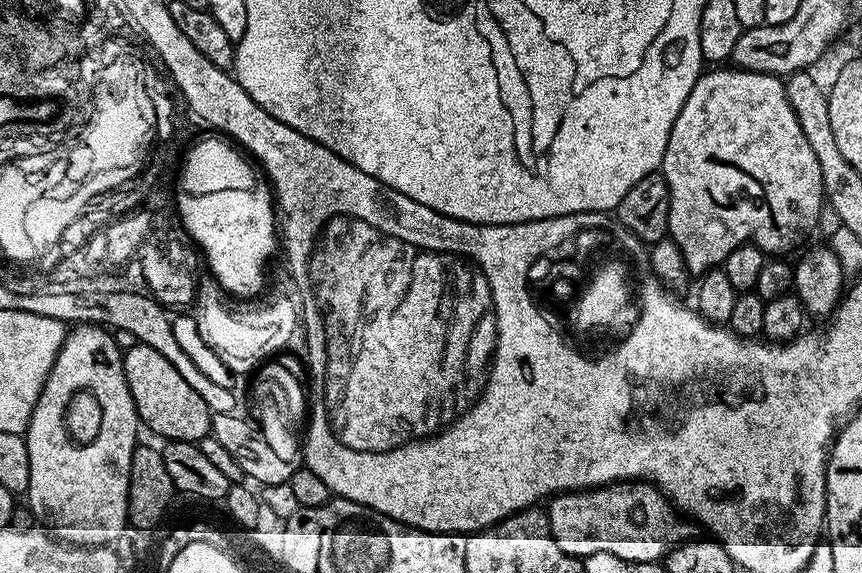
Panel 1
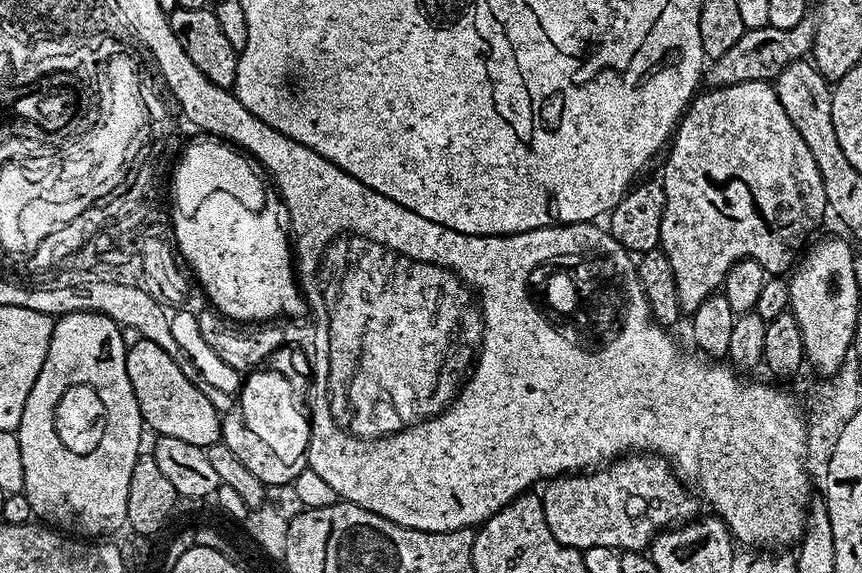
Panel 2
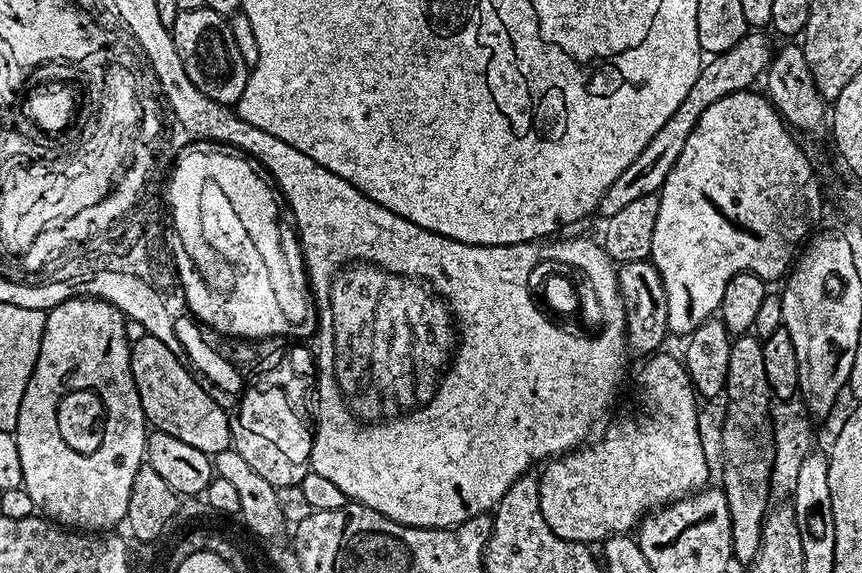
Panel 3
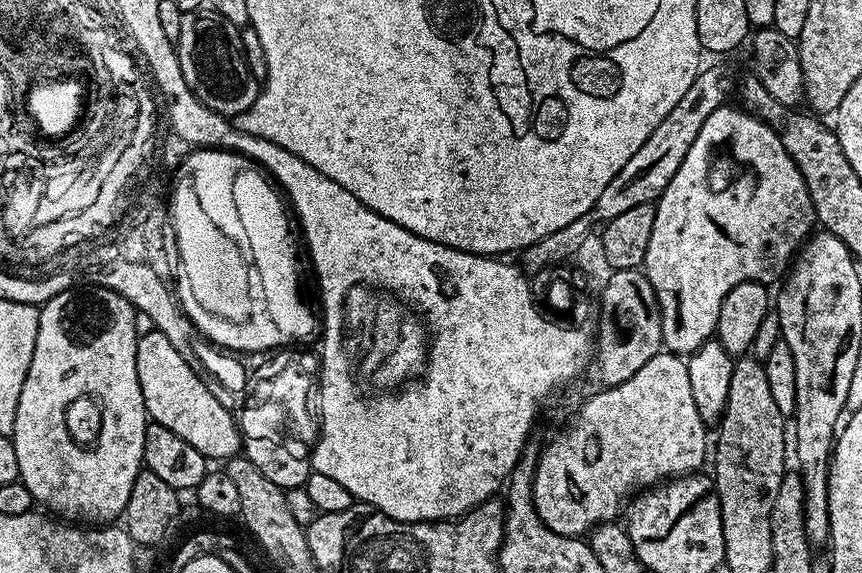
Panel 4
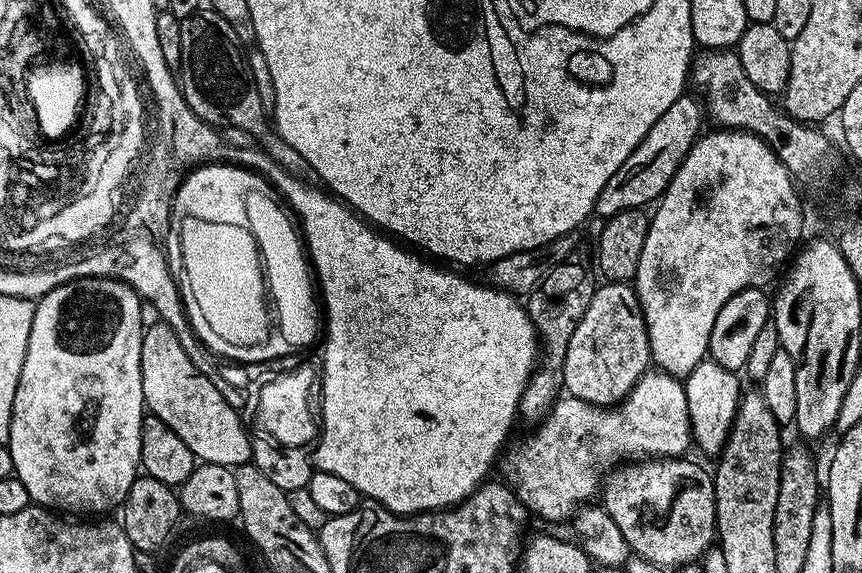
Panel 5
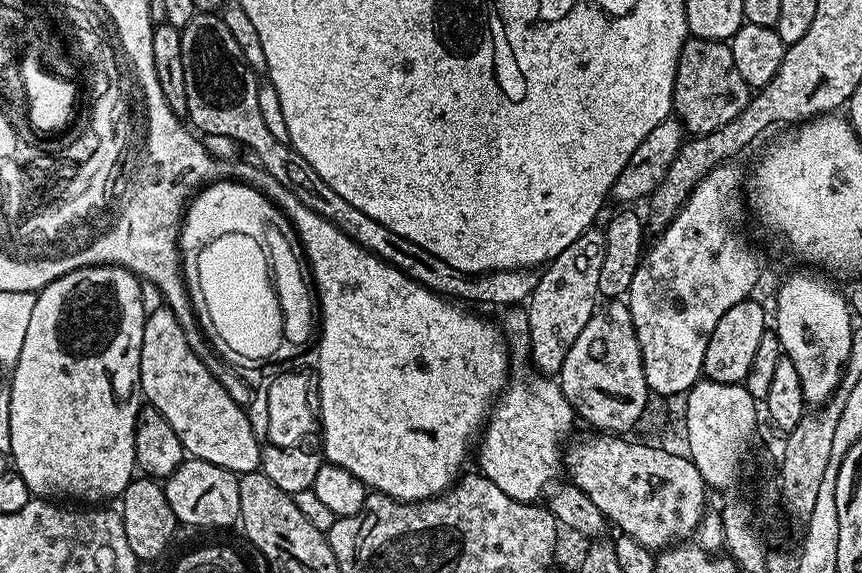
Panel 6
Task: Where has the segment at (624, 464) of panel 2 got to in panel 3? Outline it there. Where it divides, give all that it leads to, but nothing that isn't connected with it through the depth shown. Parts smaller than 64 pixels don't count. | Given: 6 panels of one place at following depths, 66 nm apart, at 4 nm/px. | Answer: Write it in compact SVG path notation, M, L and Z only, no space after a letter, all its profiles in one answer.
M664 351L649 355L640 372L640 388L644 391L644 417L640 424L636 420L616 420L605 430L601 440L593 439L543 465L539 473L542 518L546 518L546 526L550 526L558 538L592 546L595 540L603 542L610 536L631 533L645 516L709 483L708 460L704 457L704 440L700 437L700 416L696 413L698 393L692 386L688 369L677 357L675 360Z

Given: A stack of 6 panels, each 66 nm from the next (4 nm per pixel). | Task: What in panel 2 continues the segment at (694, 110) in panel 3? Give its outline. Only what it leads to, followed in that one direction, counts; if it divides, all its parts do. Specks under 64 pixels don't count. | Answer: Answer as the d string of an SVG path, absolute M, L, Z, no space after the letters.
M804 19L794 26L794 30L777 28L749 28L722 54L722 58L711 61L703 73L702 80L708 88L725 88L738 82L775 81L776 75L790 62L805 59L812 51L812 33L814 24L811 19Z

